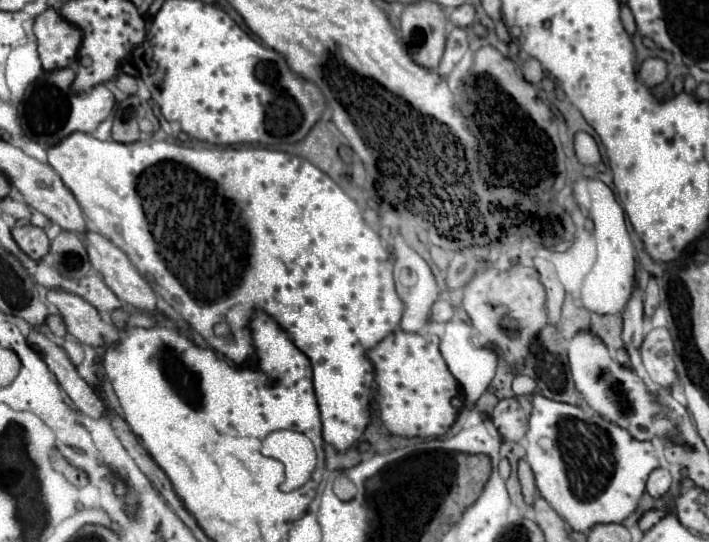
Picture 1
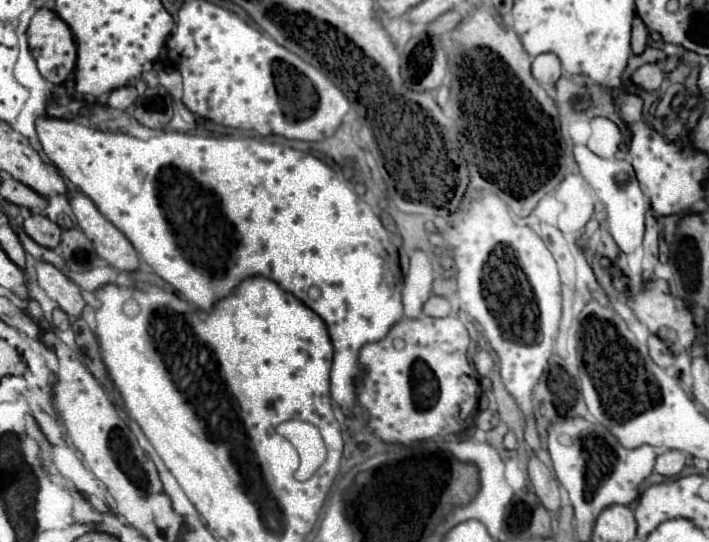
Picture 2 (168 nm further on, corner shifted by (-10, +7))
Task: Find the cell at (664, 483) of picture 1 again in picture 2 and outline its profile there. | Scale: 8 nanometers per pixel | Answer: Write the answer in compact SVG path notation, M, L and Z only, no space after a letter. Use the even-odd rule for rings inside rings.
M668 450L668 452L662 452L658 458L656 458L656 466L654 470L662 476L676 476L682 472L686 460L684 460L684 454L678 452L678 450Z

